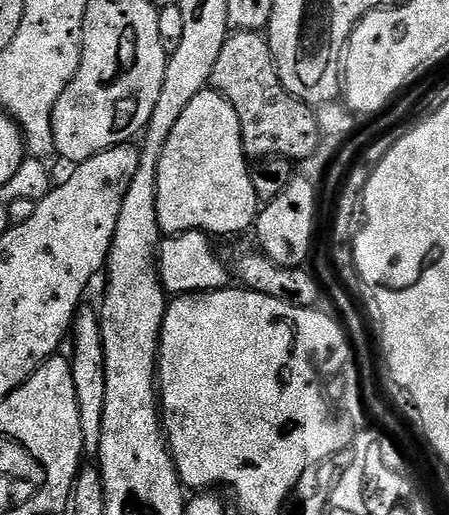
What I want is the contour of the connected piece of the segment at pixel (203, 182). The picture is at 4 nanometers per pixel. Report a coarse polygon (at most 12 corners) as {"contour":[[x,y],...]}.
{"contour":[[201,90],[163,144],[169,236],[254,229],[239,116]]}

